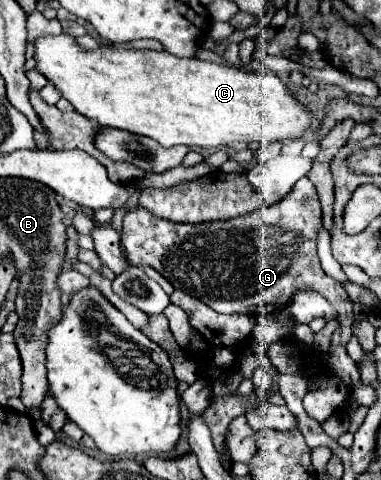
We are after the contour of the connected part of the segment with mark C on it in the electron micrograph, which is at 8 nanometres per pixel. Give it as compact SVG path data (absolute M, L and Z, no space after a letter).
M66 32L58 36L40 36L32 44L36 70L60 90L60 94L74 106L78 114L88 116L100 126L148 136L166 148L186 144L208 152L218 146L232 146L238 142L260 142L262 146L268 146L274 140L300 138L310 126L310 116L306 108L294 100L288 84L282 82L274 72L246 72L216 62L206 62L198 58L176 58L168 52L154 50L112 46L84 50L82 46L78 46L76 38Z

